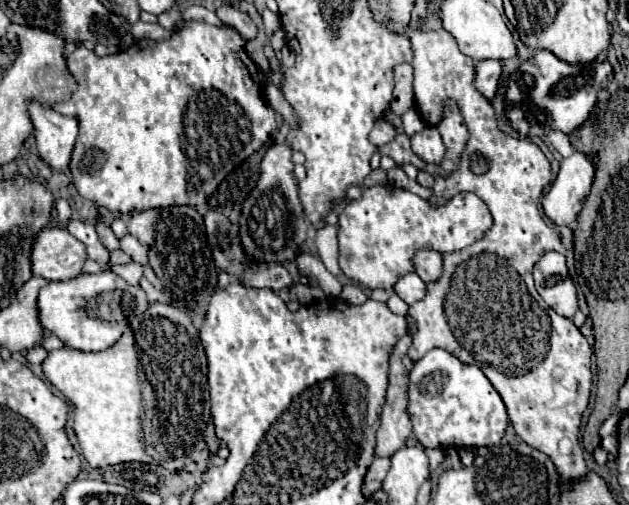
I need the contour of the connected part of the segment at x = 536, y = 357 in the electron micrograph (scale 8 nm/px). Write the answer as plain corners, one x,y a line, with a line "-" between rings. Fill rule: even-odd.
407,29
407,37
413,49
413,61
411,61
411,65
415,67
413,89
415,89
415,101
421,117
429,125
437,125
443,117
441,113
443,101
455,99
461,105
465,123
469,127
469,141
463,149
459,165
449,175
435,175
433,197
429,201
433,205
441,205
461,191
471,191
487,203
493,215
493,227
487,231
485,239
461,251
443,253
441,279
435,283
427,283
427,297
419,303
409,305
407,315
415,319
417,331
413,333
413,343
407,355
413,361
419,361
427,351
439,347
453,353
463,363
477,365
501,395
515,433
527,445
543,451
553,459
563,483
579,481
587,477
587,465
579,445
579,427
581,427
581,415
589,405
589,393
593,385
591,379
593,351
571,319
557,315
553,309
545,305
545,301
535,291
533,277
531,277
533,265
541,259
545,251
555,249
559,253
565,253
565,245
559,231
555,231
555,227
545,221
539,209
543,189
551,183
551,165
543,155
543,151
531,139
515,139
499,129
493,105
489,103
487,97
483,97
477,91
473,83
475,61
459,51
459,45
455,43
453,35
449,35
447,31
-
475,151
485,155
491,163
489,171
483,175
475,175
469,169
469,155

